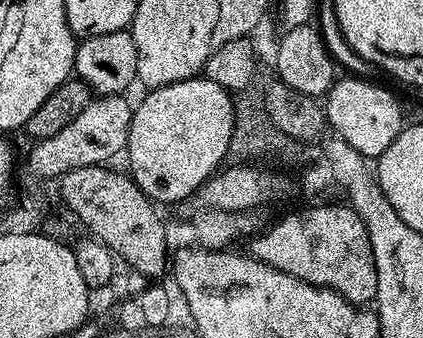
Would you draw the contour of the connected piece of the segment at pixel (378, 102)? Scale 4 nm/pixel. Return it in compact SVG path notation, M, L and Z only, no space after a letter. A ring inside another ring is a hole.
M340 77L329 89L323 110L327 116L327 126L336 131L339 138L345 139L358 153L369 157L379 157L398 137L405 126L402 106L384 87L368 83L364 77Z

